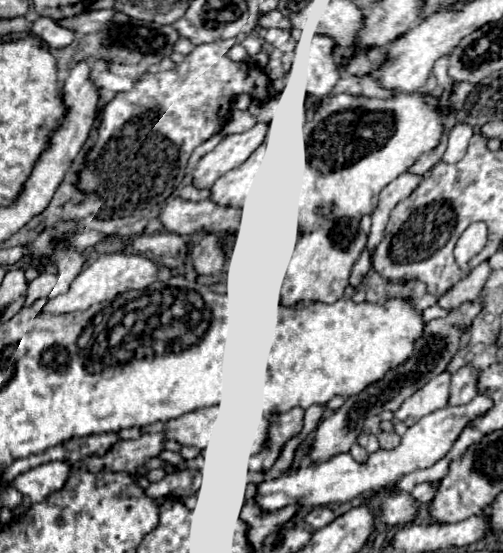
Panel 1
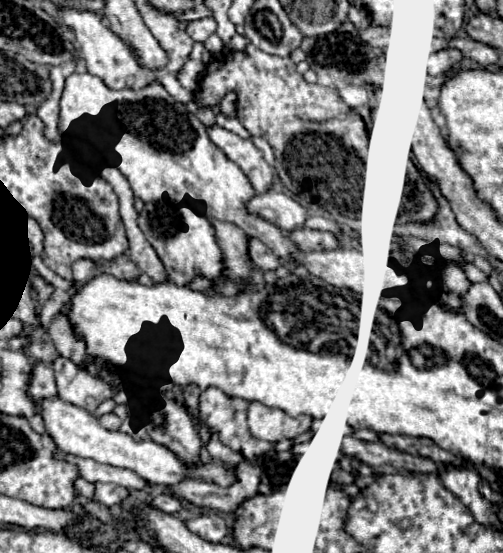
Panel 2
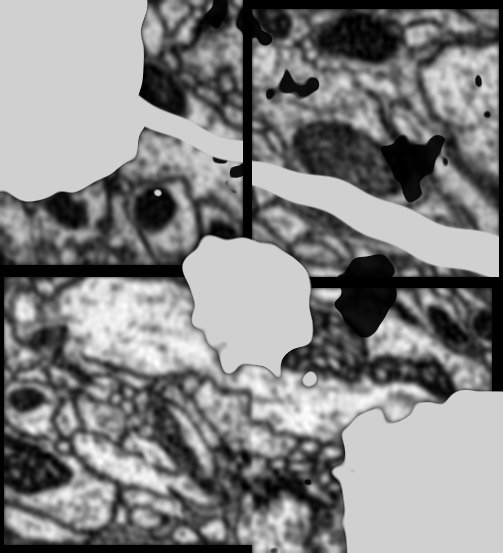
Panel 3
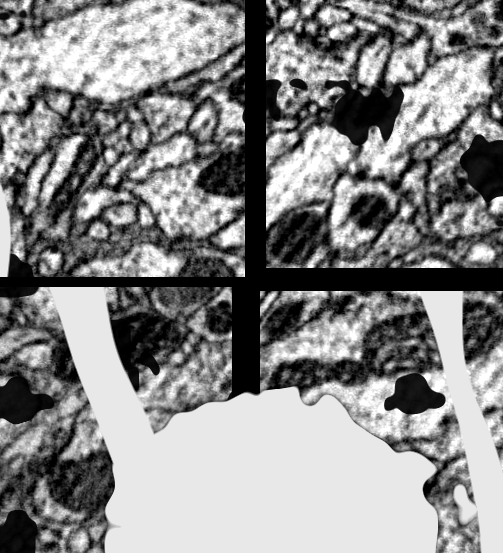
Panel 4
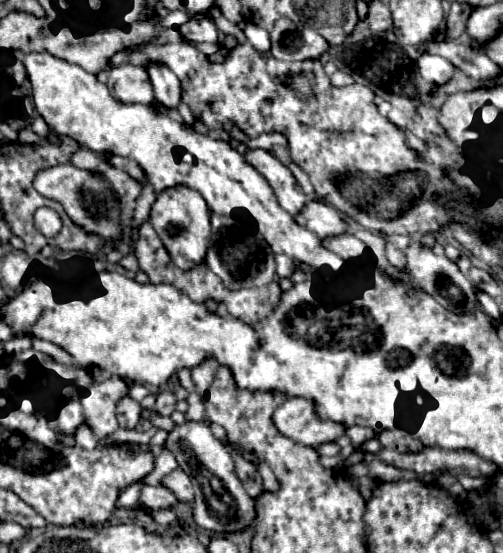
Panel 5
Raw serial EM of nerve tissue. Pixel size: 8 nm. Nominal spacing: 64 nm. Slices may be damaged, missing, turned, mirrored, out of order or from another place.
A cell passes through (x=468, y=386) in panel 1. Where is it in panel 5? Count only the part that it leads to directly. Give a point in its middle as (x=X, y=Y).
(x=71, y=418)

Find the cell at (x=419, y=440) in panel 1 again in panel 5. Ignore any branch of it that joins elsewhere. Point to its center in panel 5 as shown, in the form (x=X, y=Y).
(x=84, y=436)

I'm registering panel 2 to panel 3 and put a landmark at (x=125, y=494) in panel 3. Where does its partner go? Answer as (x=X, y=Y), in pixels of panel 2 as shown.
(x=99, y=471)

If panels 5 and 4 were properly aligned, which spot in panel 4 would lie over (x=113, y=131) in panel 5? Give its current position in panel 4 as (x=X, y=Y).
(x=424, y=117)

